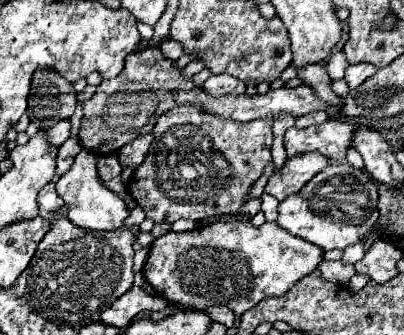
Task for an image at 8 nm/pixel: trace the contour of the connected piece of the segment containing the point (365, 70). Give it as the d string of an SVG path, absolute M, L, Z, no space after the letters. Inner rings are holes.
M361 62L361 64L353 64L345 70L345 82L349 84L349 88L359 88L359 84L363 84L369 76L373 76L377 72L375 66Z

